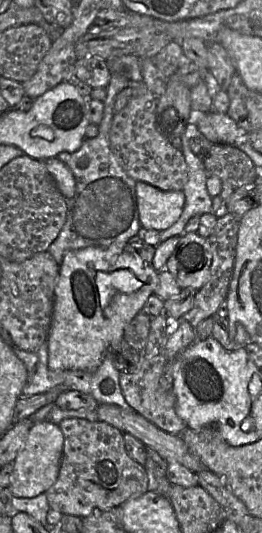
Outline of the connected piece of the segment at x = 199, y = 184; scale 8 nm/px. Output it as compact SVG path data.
M188 123L181 137L181 151L188 166L188 181L183 189L185 195L184 210L179 219L168 229L160 234L160 241L163 242L171 237L183 235L184 227L190 218L212 213L212 198L206 187L206 180L210 176L205 170L203 157L194 154L189 146L192 138L203 139L203 149L206 153L213 143L201 134L196 124Z

